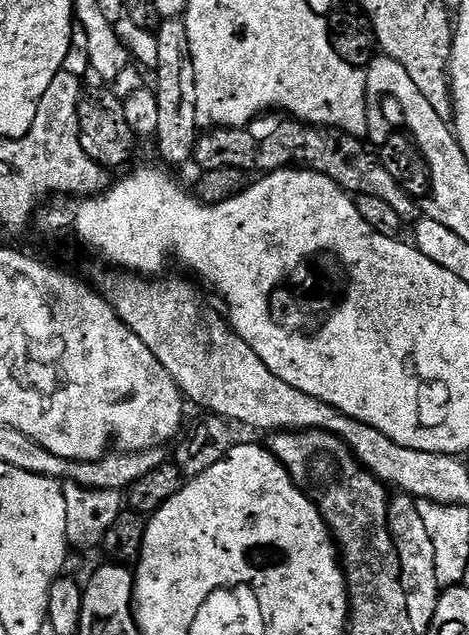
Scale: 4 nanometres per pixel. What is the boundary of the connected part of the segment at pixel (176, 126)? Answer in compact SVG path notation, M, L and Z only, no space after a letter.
M182 18L163 19L155 38L155 100L157 129L153 132L155 147L167 163L183 163L195 154L195 141L201 134L197 125L197 81L193 73L193 53L189 49L187 25Z

